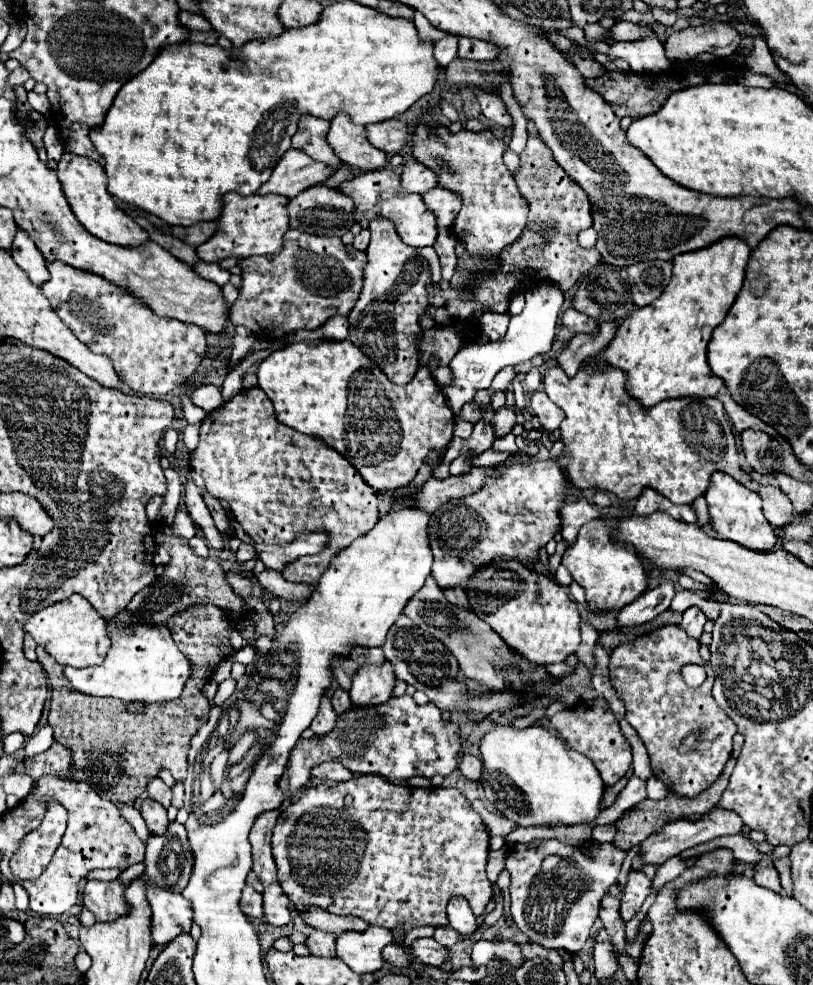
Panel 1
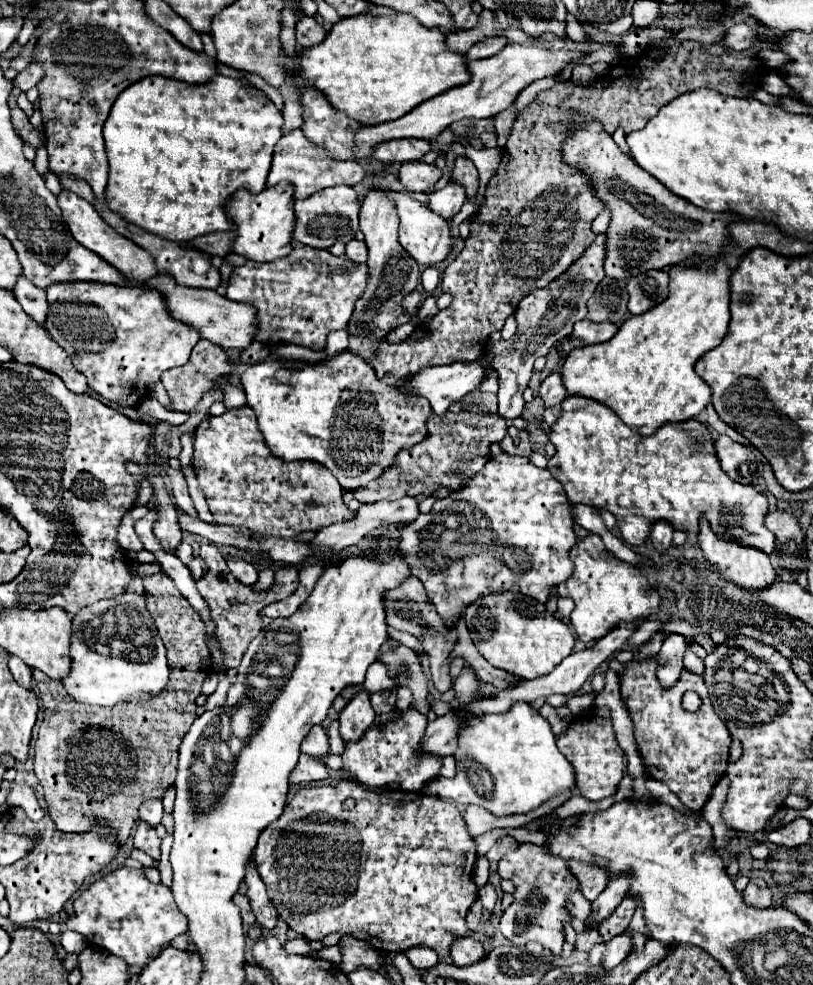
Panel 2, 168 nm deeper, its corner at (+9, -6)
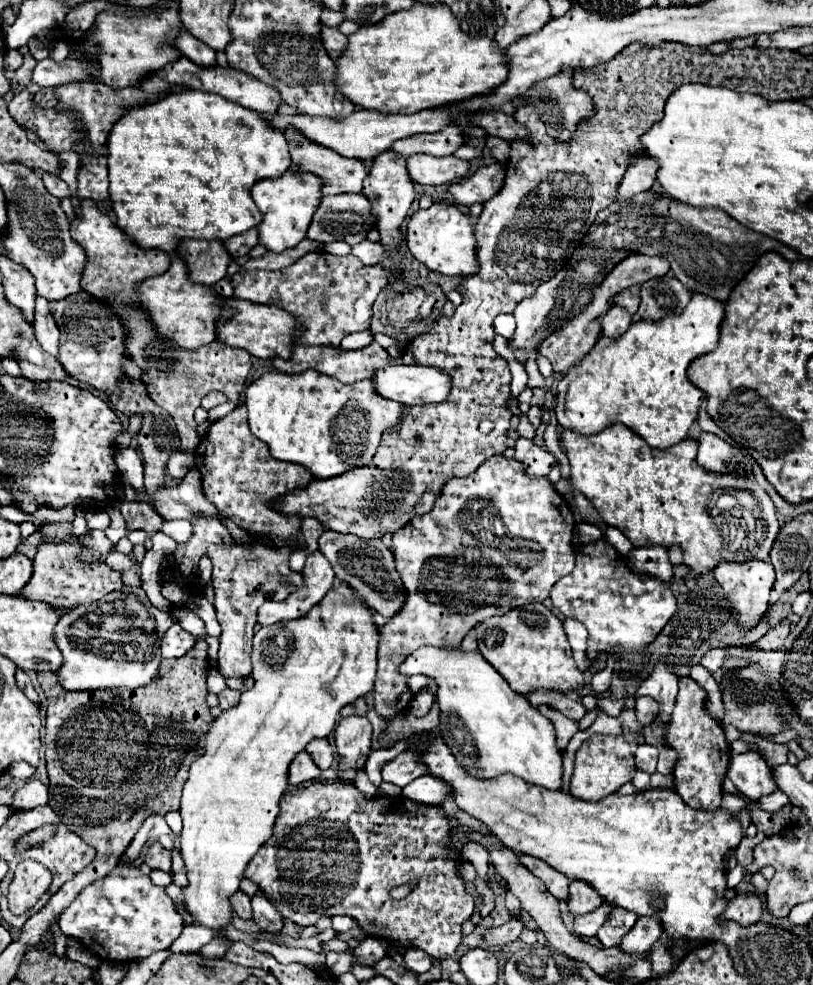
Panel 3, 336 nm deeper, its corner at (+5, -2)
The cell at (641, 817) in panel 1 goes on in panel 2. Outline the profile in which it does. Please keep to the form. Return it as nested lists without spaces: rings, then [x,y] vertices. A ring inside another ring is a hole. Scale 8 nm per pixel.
[[[568,860],[570,864],[570,870],[572,874],[578,878],[580,886],[582,886],[582,894],[592,902],[596,900],[602,890],[606,888],[608,880],[610,880],[610,872],[604,868],[604,866],[598,866],[598,864],[588,864],[584,860]]]

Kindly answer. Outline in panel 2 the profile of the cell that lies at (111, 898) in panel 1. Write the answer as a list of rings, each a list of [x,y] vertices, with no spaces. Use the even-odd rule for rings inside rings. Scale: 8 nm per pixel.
[[[118,868],[90,884],[74,900],[74,916],[66,924],[84,934],[90,944],[124,958],[130,966],[148,964],[156,950],[168,948],[176,936],[188,930],[188,918],[178,910],[170,888],[150,882],[142,870],[134,868]]]

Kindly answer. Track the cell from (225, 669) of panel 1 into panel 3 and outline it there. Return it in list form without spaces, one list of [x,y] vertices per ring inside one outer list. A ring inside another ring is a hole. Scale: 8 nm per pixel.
[[[212,668],[212,670],[208,672],[208,692],[220,694],[224,688],[226,688],[226,682],[224,682],[222,674],[218,674],[218,670]]]

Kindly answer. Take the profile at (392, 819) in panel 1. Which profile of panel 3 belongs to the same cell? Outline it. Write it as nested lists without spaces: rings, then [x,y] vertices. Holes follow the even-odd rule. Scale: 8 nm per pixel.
[[[338,781],[334,784],[320,784],[320,782],[314,782],[314,784],[308,784],[308,786],[302,786],[302,788],[288,788],[282,798],[280,798],[280,814],[274,822],[274,836],[270,838],[270,842],[266,842],[266,846],[262,846],[262,850],[258,850],[258,854],[248,862],[246,870],[244,870],[244,878],[250,878],[252,882],[258,884],[258,888],[268,896],[268,900],[274,904],[274,908],[288,920],[292,920],[294,924],[298,926],[310,926],[310,924],[316,924],[318,918],[322,916],[338,916],[338,914],[344,914],[344,916],[352,916],[358,926],[370,934],[370,936],[376,936],[376,938],[382,938],[390,944],[400,944],[404,948],[418,948],[418,950],[424,950],[428,956],[432,956],[434,960],[444,960],[448,956],[454,954],[456,946],[460,944],[462,940],[462,924],[472,916],[474,912],[474,900],[472,896],[466,892],[464,888],[464,882],[458,878],[458,852],[450,848],[450,842],[448,842],[448,836],[450,836],[450,826],[448,826],[448,818],[444,816],[444,810],[440,806],[422,806],[422,804],[416,804],[416,802],[410,802],[408,798],[390,798],[390,796],[378,796],[378,798],[364,798],[354,786],[338,786]],[[320,800],[326,800],[330,804],[328,812],[320,812],[318,810],[318,802]],[[412,878],[418,878],[418,886],[416,890],[412,890],[404,900],[394,900],[390,896],[390,890],[396,888],[396,886],[402,886],[406,882],[410,882]]]

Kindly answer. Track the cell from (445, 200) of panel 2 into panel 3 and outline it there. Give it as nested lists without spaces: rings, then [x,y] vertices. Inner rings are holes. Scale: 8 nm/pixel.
[[[496,162],[492,166],[482,166],[470,178],[450,184],[448,192],[458,204],[464,204],[464,206],[470,206],[476,202],[488,202],[492,196],[496,196],[502,190],[504,178],[506,178],[506,168],[504,164]]]

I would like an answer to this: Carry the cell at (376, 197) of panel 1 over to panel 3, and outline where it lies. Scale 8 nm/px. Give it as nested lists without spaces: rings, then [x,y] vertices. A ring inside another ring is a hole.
[[[432,204],[428,210],[418,210],[412,216],[412,228],[406,238],[412,256],[422,262],[428,270],[446,276],[474,276],[478,274],[476,260],[476,236],[470,216],[466,216],[456,204]]]

